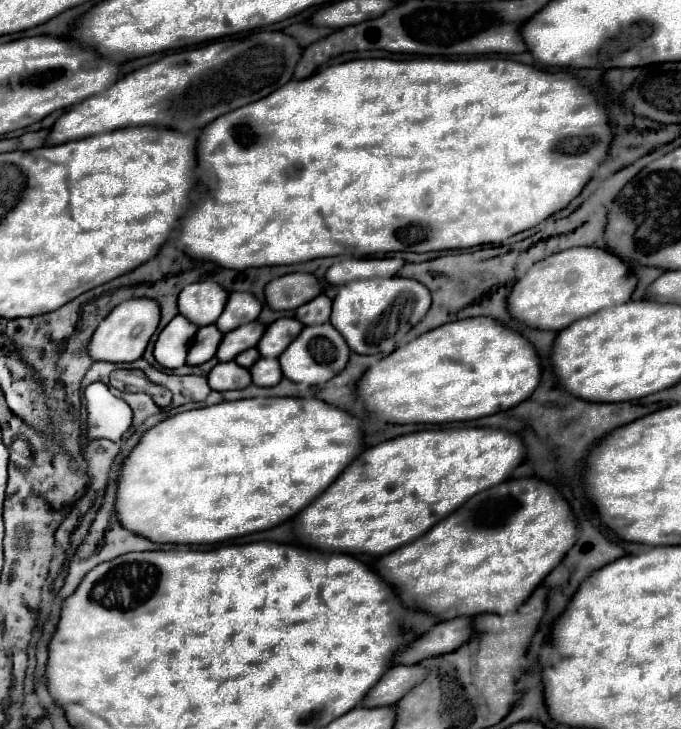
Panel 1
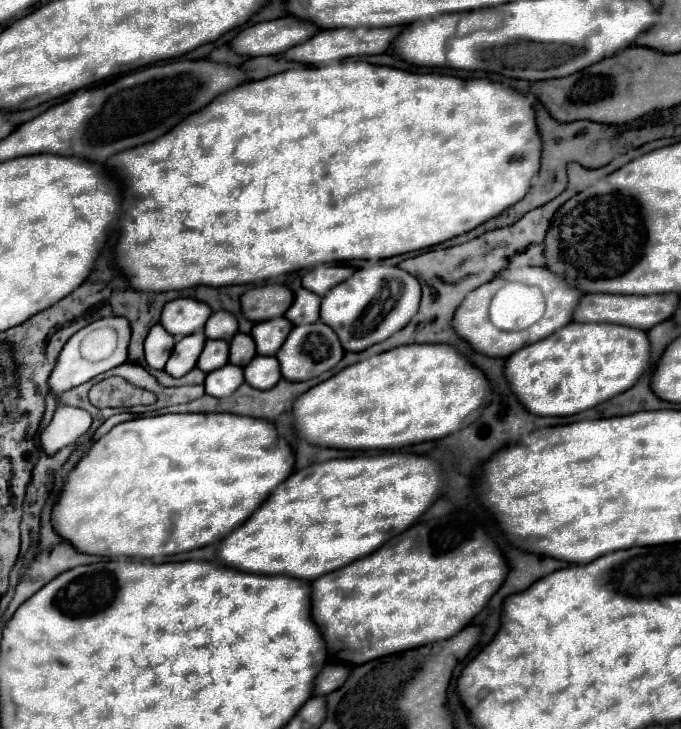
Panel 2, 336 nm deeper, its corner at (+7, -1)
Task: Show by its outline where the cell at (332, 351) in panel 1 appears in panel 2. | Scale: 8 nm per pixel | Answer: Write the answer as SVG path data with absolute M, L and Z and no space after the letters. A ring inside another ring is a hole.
M323 322L315 324L299 324L293 326L293 332L287 336L285 344L281 346L281 352L277 352L277 360L281 364L281 374L289 382L303 382L309 378L315 378L327 370L331 370L341 358L345 350L337 338L337 334Z

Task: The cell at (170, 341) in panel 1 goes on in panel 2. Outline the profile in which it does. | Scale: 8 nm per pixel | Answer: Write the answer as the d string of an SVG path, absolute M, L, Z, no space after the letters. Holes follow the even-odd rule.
M155 324L149 330L149 336L145 338L145 360L149 368L163 370L173 352L173 344L175 344L173 336L161 324Z

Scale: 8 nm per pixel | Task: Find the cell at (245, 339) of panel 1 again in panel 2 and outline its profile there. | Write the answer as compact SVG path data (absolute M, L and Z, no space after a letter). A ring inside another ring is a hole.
M207 340L197 360L197 368L207 374L225 366L227 362L229 362L229 344L225 340Z

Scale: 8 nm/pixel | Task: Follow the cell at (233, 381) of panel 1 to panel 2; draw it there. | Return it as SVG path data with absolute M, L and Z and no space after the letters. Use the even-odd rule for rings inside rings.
M225 364L223 368L207 374L205 392L215 398L225 398L231 396L243 382L243 368L237 368L235 364Z

